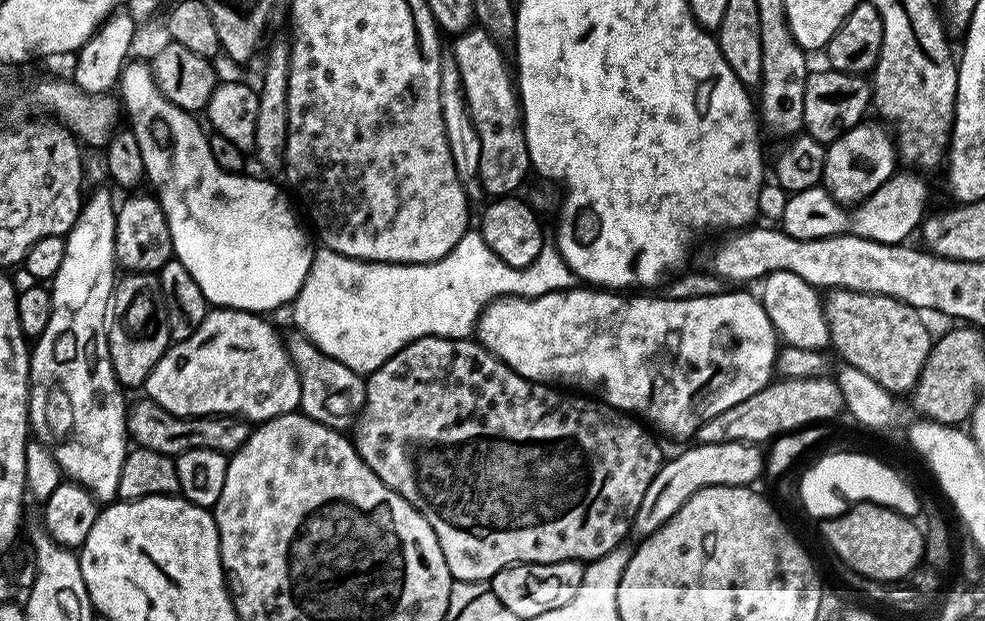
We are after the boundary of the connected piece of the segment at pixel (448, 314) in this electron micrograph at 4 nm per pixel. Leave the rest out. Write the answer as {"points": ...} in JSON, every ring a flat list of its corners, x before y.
{"points":[[470,230,446,254,446,258,438,258,433,264,378,264,371,260,356,260,353,256,343,256,330,249,321,247,315,253,313,264,306,274,294,303,291,305,292,316,301,333,309,338,322,354,337,359,343,366,361,374,378,370,382,362,386,362,398,350,402,350,410,342,423,336,449,336,451,340,469,339,476,331,476,323,484,309,493,300,501,296,541,296,547,292,561,292,573,287,578,277,570,270,555,243,545,242,542,250,538,250,538,258,530,262,530,266,514,269,486,242,479,231]]}

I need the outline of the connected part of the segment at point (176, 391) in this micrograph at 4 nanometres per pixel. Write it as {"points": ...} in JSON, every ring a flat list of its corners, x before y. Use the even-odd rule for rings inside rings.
{"points":[[213,307,209,311,208,317,202,322,202,326,198,326,198,330,194,330,194,334,190,334,190,338,175,341,164,351,162,358,154,366,154,370,150,370,148,380,142,386,143,391,148,391,145,392,147,399,158,402,158,406,170,410,170,414,178,414,179,416,242,416,249,422,273,420,275,416,285,416,297,411,300,407,299,372,288,353,285,341,283,339,280,341,276,337,275,330,264,320,267,319,255,312,241,312,232,308]]}

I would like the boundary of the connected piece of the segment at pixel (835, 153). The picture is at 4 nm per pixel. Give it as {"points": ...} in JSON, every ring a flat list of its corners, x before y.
{"points":[[861,122,846,130,826,148,823,187,838,203,845,206,860,204,886,183,898,168,898,149,891,131,883,123]]}

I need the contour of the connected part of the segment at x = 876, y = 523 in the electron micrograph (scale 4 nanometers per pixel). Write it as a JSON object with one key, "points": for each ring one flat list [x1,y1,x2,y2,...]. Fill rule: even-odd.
{"points":[[853,503,845,507,844,512,821,519,818,526,825,542,836,551,841,565,852,568,868,580,903,580,911,577,924,560,925,533,921,525,892,508,871,503]]}

